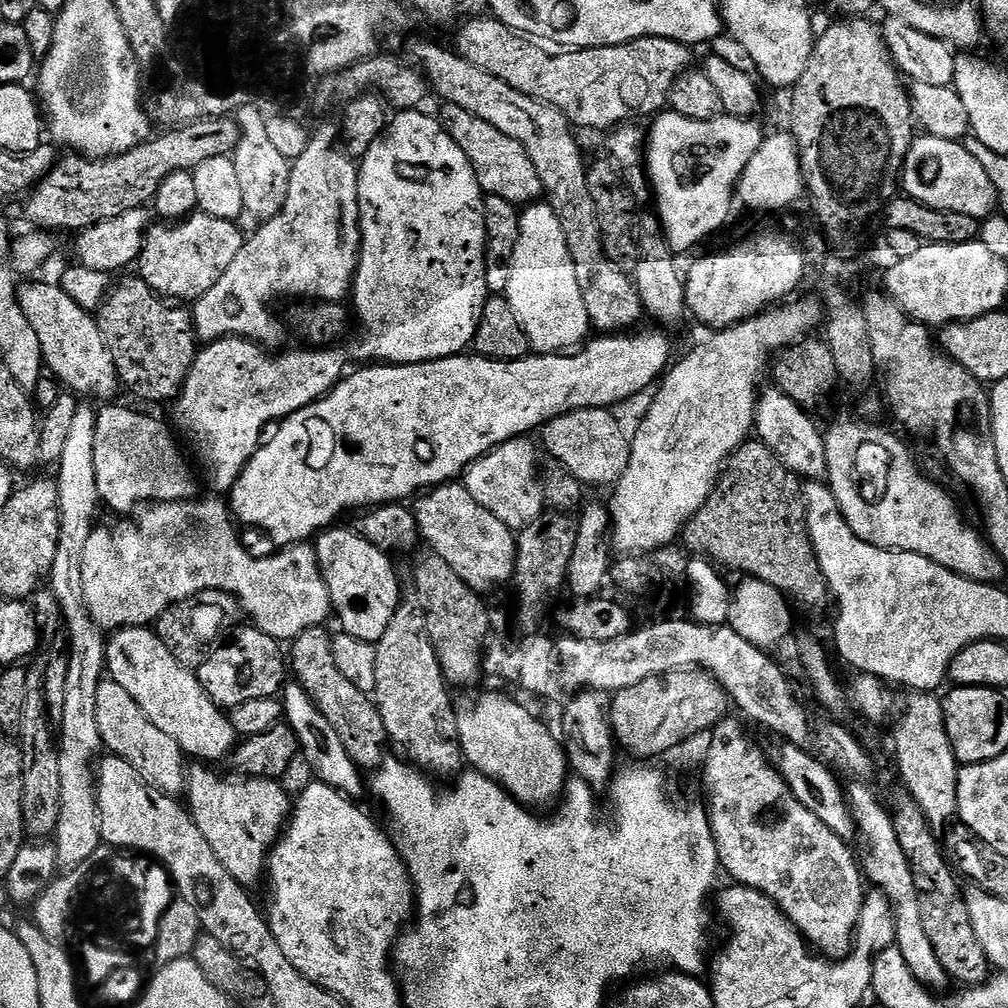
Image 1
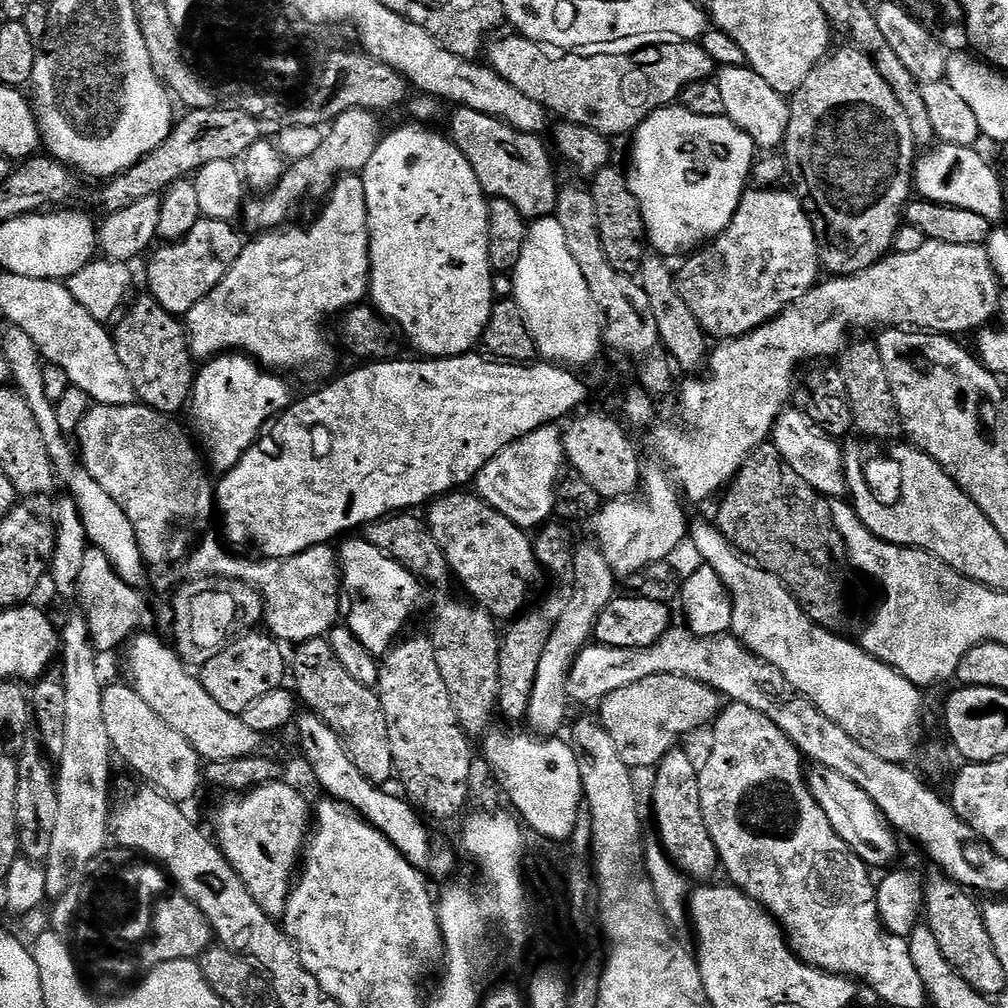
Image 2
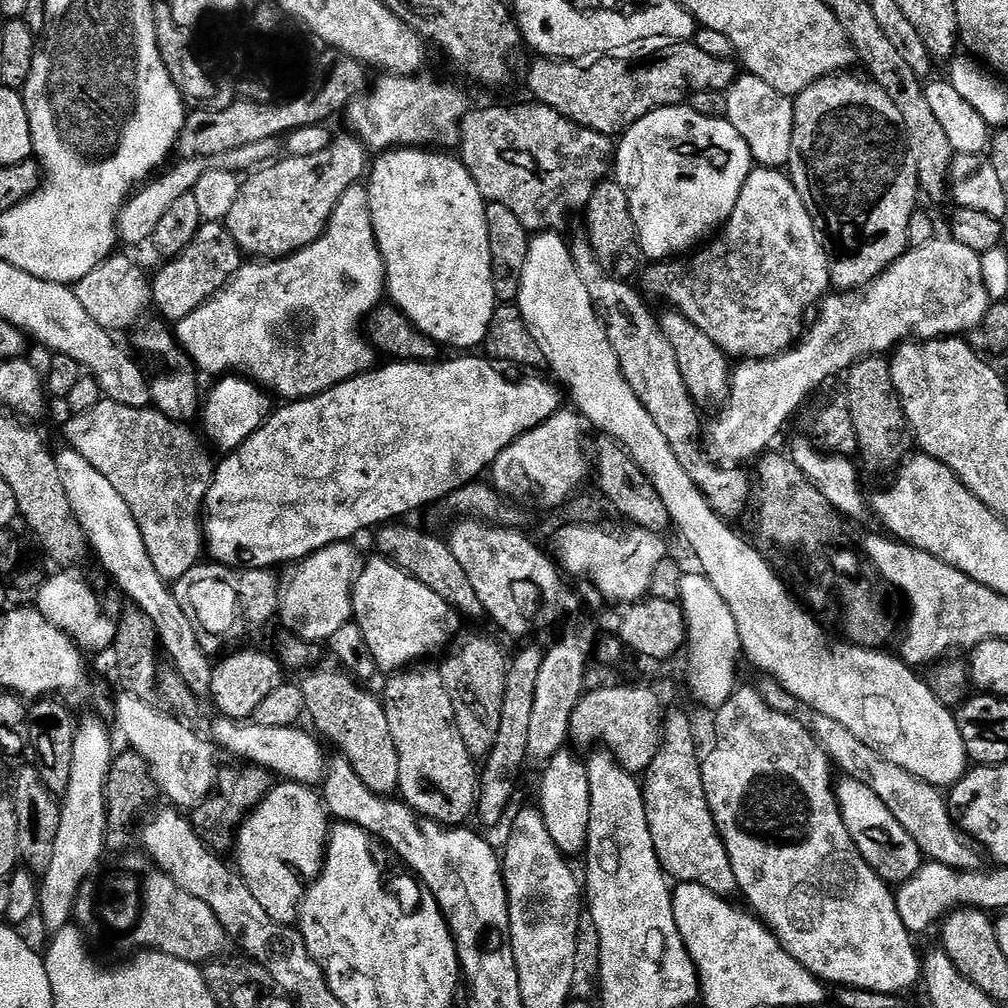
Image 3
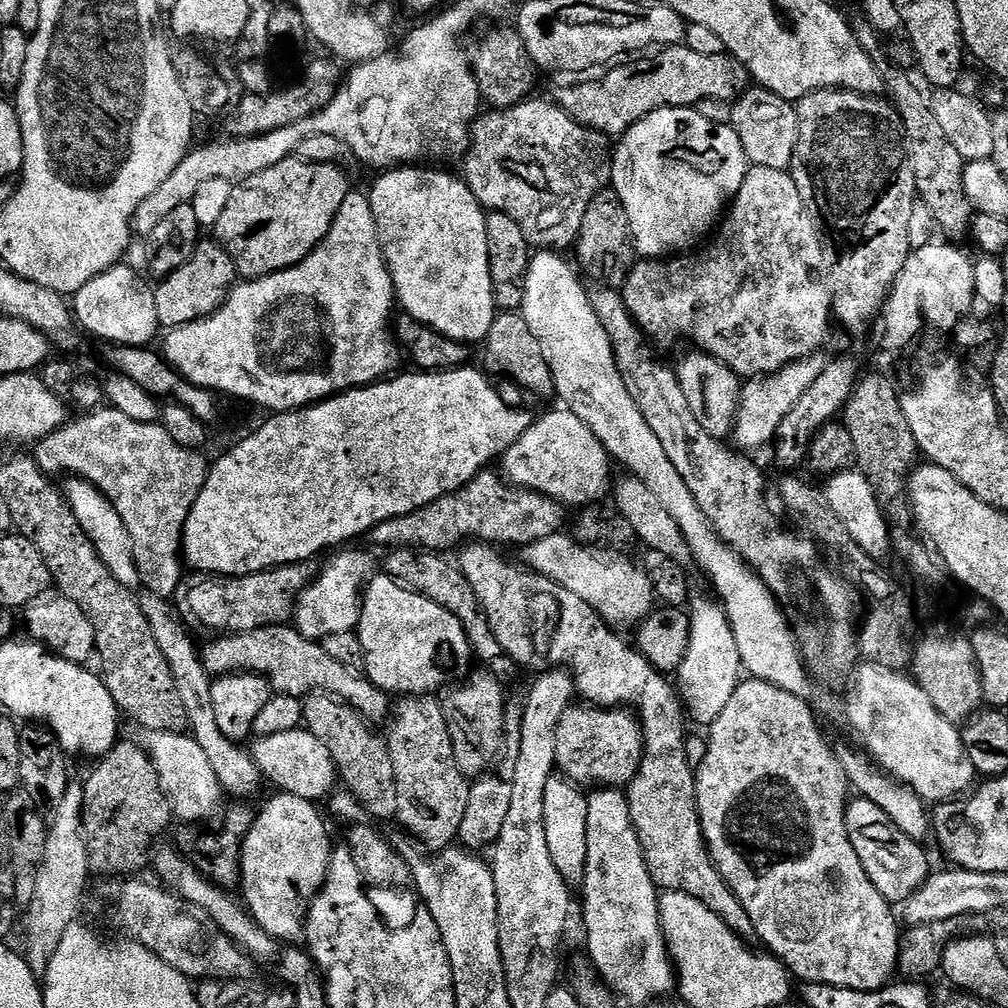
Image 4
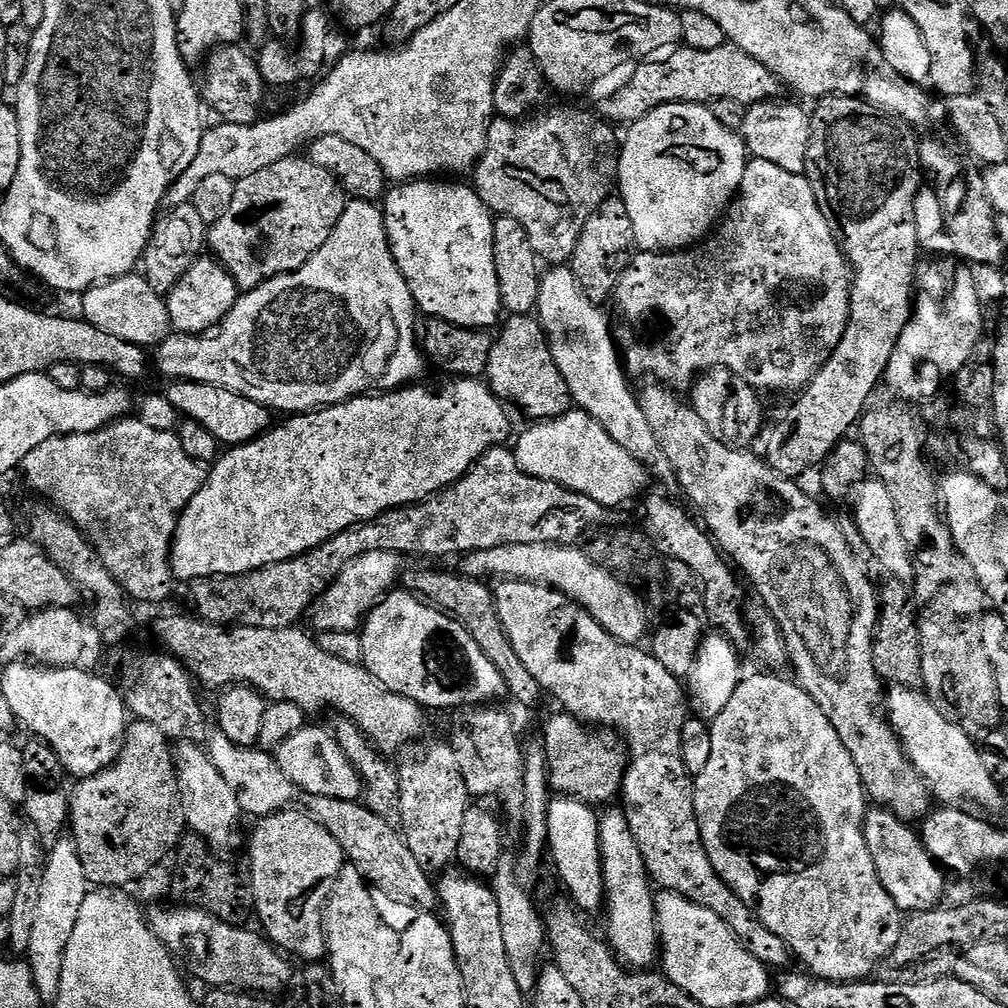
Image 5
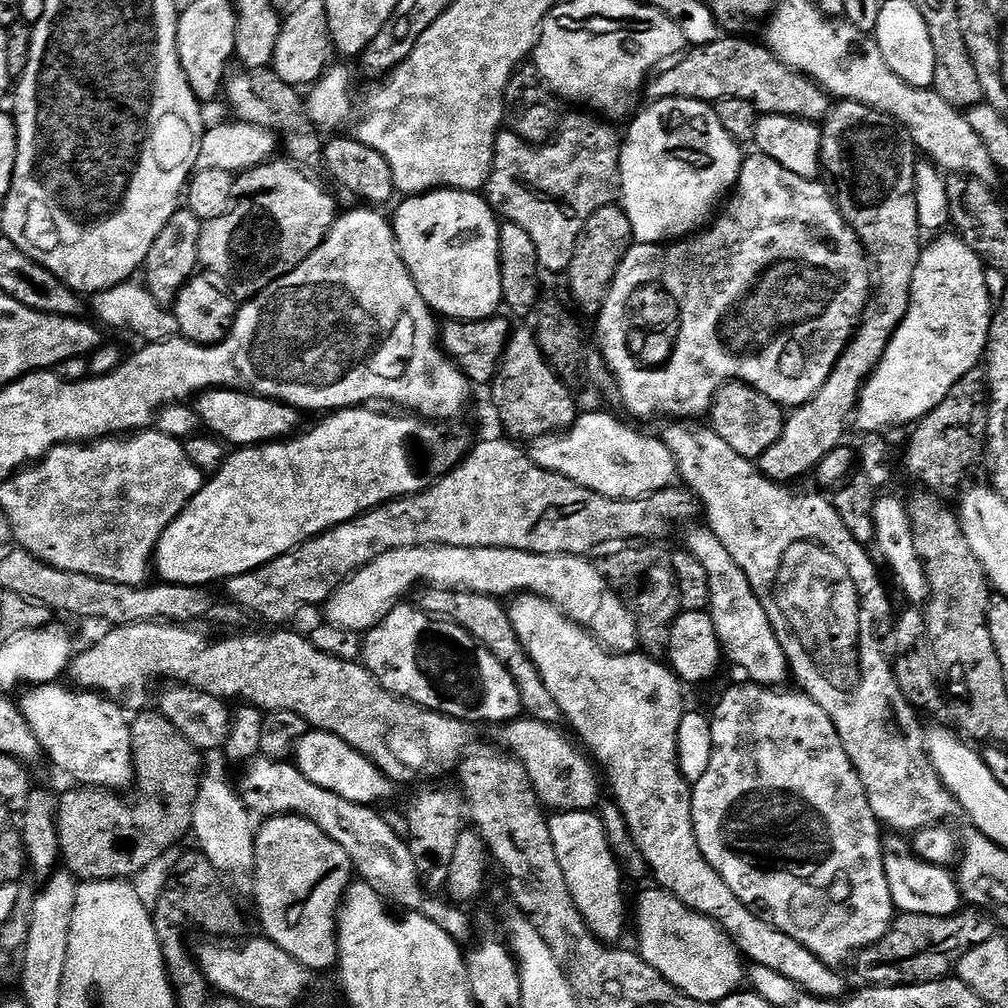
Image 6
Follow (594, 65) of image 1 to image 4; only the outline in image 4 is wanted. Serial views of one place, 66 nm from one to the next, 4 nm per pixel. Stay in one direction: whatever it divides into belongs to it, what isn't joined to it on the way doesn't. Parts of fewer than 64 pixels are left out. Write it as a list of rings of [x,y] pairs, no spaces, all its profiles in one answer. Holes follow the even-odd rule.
[[[683,43],[661,47],[657,52],[660,52],[657,56],[633,59],[636,60],[633,64],[621,63],[616,66],[621,68],[606,73],[601,80],[584,80],[573,88],[564,88],[554,96],[555,103],[578,123],[603,132],[609,138],[619,138],[639,120],[660,108],[676,110],[688,108],[691,104],[692,107],[699,106],[703,100],[731,101],[750,87],[747,68],[731,54],[696,52]]]

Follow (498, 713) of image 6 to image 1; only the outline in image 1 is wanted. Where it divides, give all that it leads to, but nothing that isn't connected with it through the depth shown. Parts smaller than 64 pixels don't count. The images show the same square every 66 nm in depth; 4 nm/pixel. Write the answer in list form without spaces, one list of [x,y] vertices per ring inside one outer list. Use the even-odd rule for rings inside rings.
[[[340,527],[323,531],[314,540],[316,556],[332,599],[332,610],[335,619],[344,623],[341,625],[346,634],[377,645],[396,613],[396,572],[388,561],[391,560],[389,553],[371,544],[359,531]]]

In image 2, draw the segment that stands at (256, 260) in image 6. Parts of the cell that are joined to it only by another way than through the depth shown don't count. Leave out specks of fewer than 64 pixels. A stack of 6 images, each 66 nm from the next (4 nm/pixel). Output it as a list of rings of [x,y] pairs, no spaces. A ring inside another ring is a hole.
[[[370,108],[346,110],[346,114],[332,121],[324,132],[322,146],[318,146],[318,150],[314,150],[310,158],[295,161],[272,191],[254,198],[258,200],[249,199],[245,203],[242,209],[243,219],[248,219],[250,227],[260,228],[256,230],[275,230],[287,221],[284,219],[287,218],[292,204],[302,203],[311,192],[327,193],[341,176],[363,173],[366,162],[370,162],[382,139],[380,120],[381,117]]]

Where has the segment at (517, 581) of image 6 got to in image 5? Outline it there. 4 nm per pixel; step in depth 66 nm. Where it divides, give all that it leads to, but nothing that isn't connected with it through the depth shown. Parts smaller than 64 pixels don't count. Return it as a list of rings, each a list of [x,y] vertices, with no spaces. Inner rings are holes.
[[[507,544],[490,550],[467,553],[463,557],[462,563],[464,563],[463,575],[473,578],[489,578],[488,576],[496,575],[496,578],[532,580],[536,584],[549,584],[551,588],[557,588],[577,604],[581,604],[610,635],[623,644],[639,645],[640,639],[644,635],[644,639],[649,635],[648,608],[644,605],[643,598],[628,585],[631,583],[607,572],[601,564],[595,564],[583,547],[566,544]],[[374,550],[354,558],[342,570],[342,574],[336,576],[336,581],[320,595],[310,612],[312,624],[317,633],[329,632],[330,630],[357,631],[368,613],[384,599],[386,593],[393,587],[392,584],[401,579],[402,557],[399,552],[383,552]]]

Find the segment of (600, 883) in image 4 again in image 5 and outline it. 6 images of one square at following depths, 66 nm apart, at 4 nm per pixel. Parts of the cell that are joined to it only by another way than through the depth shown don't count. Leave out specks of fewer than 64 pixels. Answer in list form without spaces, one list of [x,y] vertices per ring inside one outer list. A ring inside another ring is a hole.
[[[612,806],[605,812],[608,813],[600,816],[600,861],[604,871],[604,902],[608,912],[606,943],[625,968],[648,970],[652,963],[657,963],[660,950],[654,885],[644,865],[642,850],[638,850],[638,842],[634,842],[630,822],[626,822],[623,807]]]

